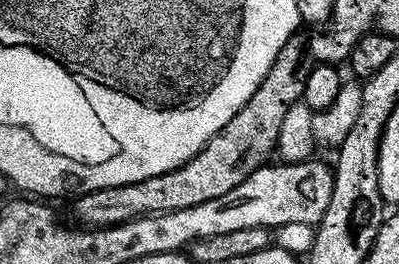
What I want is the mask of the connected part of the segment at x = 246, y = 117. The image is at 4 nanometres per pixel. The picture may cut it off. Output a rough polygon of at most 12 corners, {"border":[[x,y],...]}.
{"border":[[292,34],[256,93],[187,163],[87,191],[87,229],[216,201],[267,166],[301,100]]}

